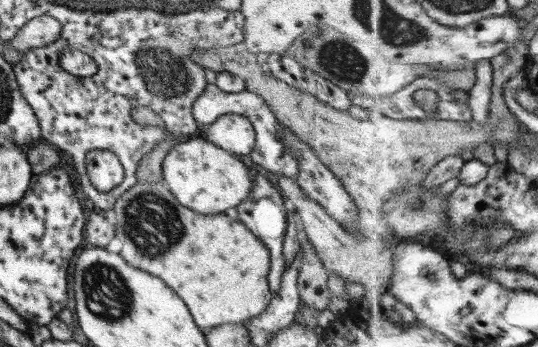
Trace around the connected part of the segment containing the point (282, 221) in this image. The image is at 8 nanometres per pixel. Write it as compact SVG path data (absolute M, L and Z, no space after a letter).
M257 173L252 180L252 186L247 197L239 202L235 207L239 222L258 240L263 243L269 255L269 270L267 273L267 283L271 296L279 292L280 279L283 271L282 242L286 227L286 211L283 195L267 180L267 177Z

